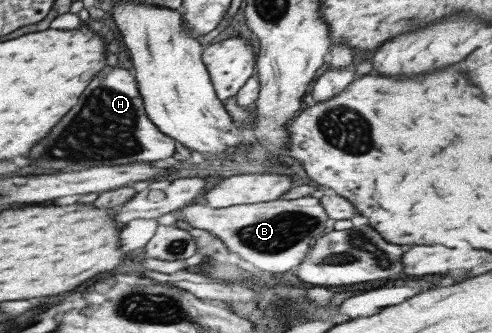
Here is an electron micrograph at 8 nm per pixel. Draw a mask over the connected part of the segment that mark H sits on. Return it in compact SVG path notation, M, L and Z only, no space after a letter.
M106 65L88 84L86 94L80 96L78 104L62 118L62 122L36 142L32 152L28 152L28 158L32 158L32 166L54 170L52 174L58 174L135 162L162 163L175 153L176 143L148 118L134 72Z

